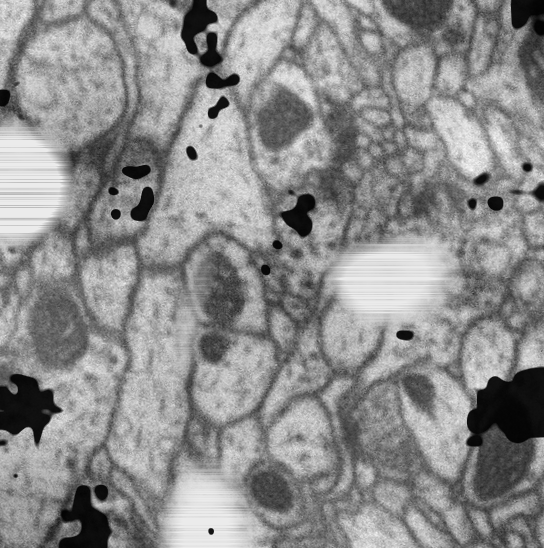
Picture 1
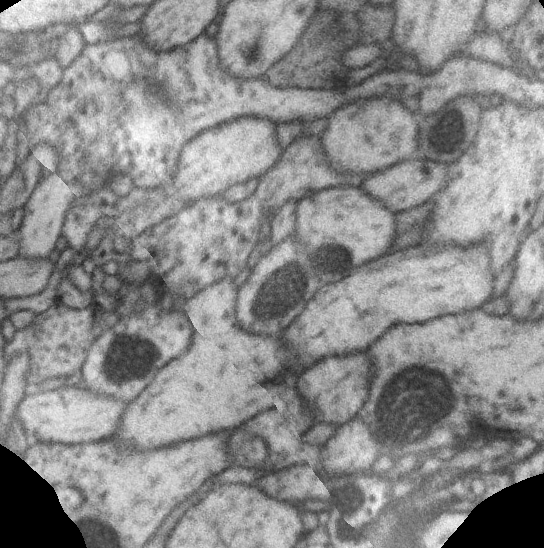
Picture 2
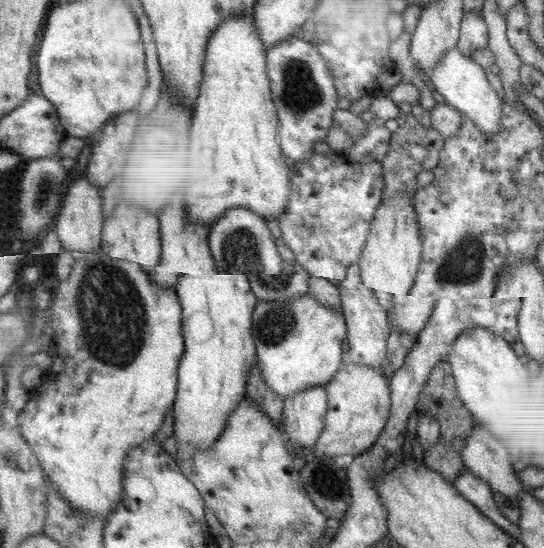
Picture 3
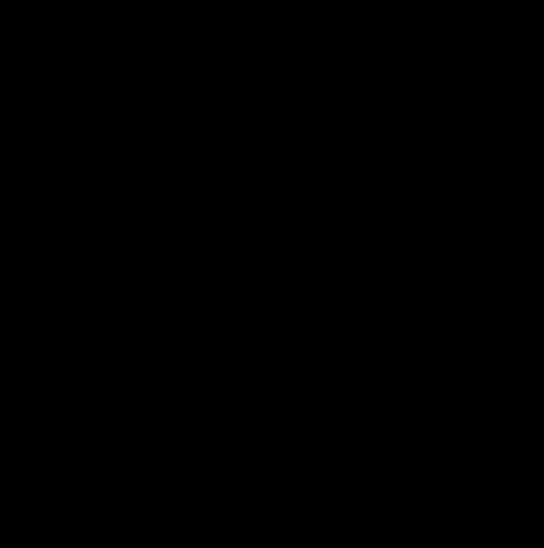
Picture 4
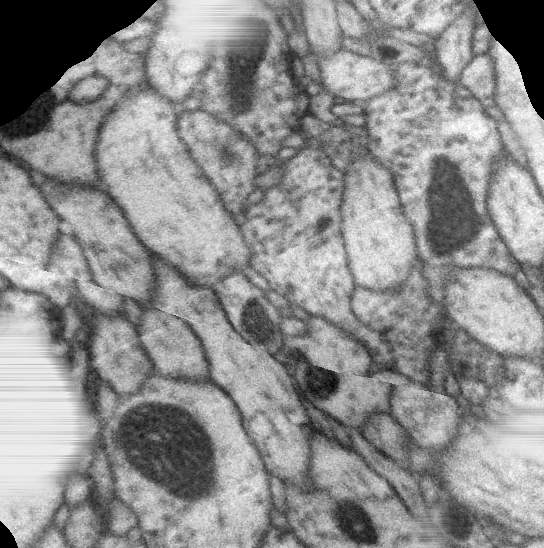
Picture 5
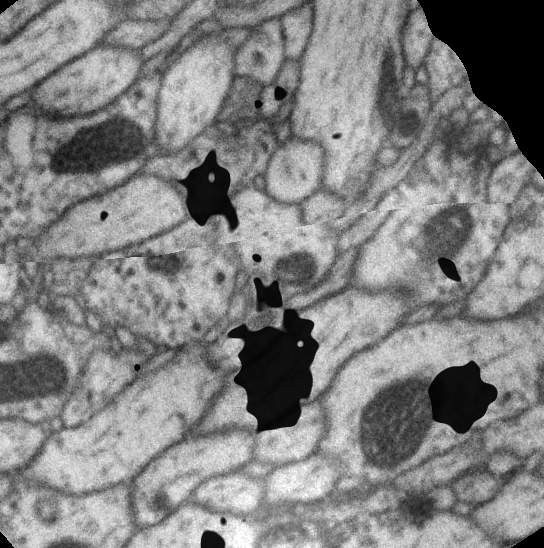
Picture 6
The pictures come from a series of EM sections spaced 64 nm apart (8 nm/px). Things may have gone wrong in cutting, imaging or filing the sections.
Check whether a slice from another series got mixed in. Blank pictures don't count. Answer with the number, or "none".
none

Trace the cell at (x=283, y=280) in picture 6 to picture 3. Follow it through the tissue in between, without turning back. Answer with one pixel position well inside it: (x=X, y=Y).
(x=299, y=342)

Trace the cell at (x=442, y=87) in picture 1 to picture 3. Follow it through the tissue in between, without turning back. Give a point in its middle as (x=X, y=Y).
(x=473, y=36)

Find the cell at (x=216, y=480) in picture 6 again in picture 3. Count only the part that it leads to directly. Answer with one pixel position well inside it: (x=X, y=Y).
(x=111, y=152)

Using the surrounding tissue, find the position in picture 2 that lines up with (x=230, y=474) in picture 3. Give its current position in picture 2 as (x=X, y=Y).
(x=489, y=223)

